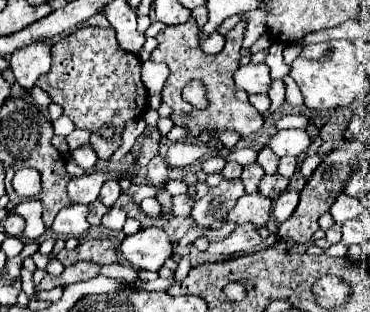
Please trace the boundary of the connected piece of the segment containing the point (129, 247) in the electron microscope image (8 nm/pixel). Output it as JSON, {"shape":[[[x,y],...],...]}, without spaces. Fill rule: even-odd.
{"shape":[[[147,227],[129,235],[121,243],[123,257],[135,269],[159,271],[161,263],[171,255],[171,239],[161,227]]]}

